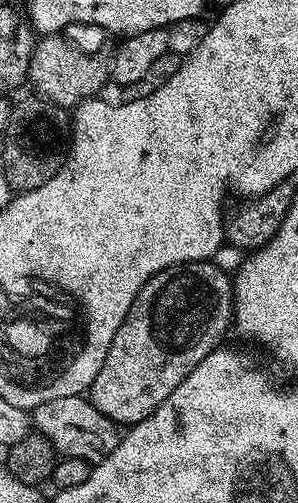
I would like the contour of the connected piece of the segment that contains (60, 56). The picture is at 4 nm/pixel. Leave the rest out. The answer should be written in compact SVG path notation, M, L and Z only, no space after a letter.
M45 34L33 45L33 57L29 67L28 83L33 84L36 95L58 104L60 108L72 110L84 100L94 99L97 92L111 80L111 68L97 56L88 56L77 48L72 48L61 34Z

